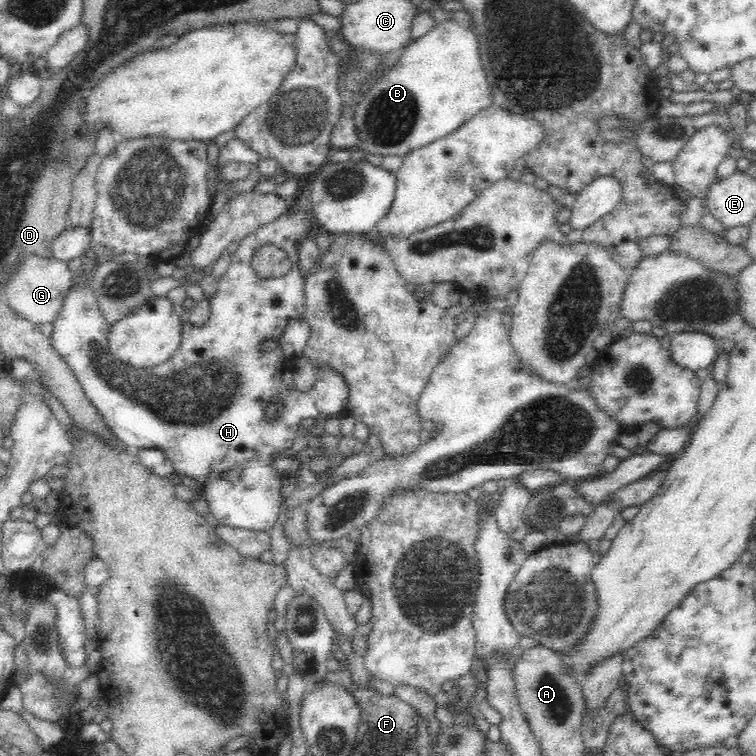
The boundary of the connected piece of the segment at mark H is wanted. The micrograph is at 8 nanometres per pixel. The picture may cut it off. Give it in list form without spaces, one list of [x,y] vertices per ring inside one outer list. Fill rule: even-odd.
[[[306,182],[297,192],[296,199],[289,202],[284,214],[238,241],[240,246],[231,255],[231,264],[218,280],[216,294],[209,300],[211,313],[208,320],[198,326],[189,320],[184,321],[178,350],[158,366],[135,368],[115,359],[108,342],[110,324],[101,315],[92,288],[76,287],[77,272],[74,272],[75,284],[70,295],[64,300],[58,318],[52,322],[53,348],[74,371],[84,387],[86,397],[100,409],[106,425],[116,433],[116,437],[134,452],[143,448],[163,450],[173,462],[175,477],[184,475],[196,481],[201,494],[204,494],[207,512],[215,516],[218,522],[236,528],[268,531],[278,522],[278,514],[282,512],[284,476],[278,468],[274,468],[276,458],[282,456],[282,450],[290,450],[295,444],[300,444],[298,424],[303,418],[323,419],[344,415],[350,402],[348,381],[332,366],[318,368],[310,390],[301,392],[296,389],[292,372],[298,357],[289,358],[282,346],[286,326],[304,319],[306,312],[307,278],[300,267],[300,250],[302,241],[314,239],[317,225],[311,194],[312,185]],[[264,242],[284,248],[294,262],[294,268],[280,279],[260,279],[250,267],[254,248]],[[266,338],[273,344],[272,350],[261,348],[260,344]],[[278,393],[284,397],[284,412],[280,418],[276,418],[276,422],[266,422],[262,418],[261,408]]]

